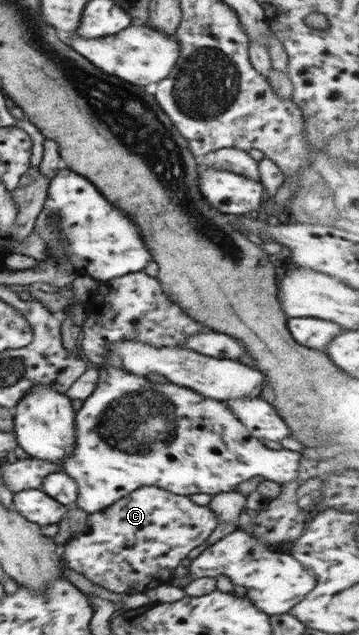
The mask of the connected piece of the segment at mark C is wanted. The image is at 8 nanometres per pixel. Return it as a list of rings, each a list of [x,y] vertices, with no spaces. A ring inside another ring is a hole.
[[[145,485],[128,493],[102,511],[90,513],[87,530],[77,532],[66,542],[60,556],[65,564],[94,583],[114,593],[147,593],[162,584],[171,583],[188,561],[188,553],[202,545],[218,525],[208,506],[195,504],[189,496],[176,495],[155,485]]]

